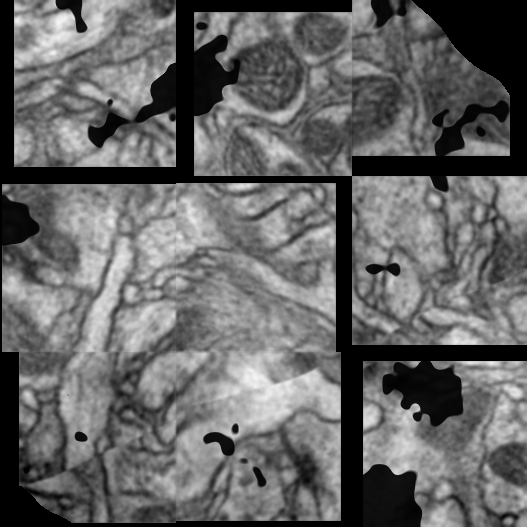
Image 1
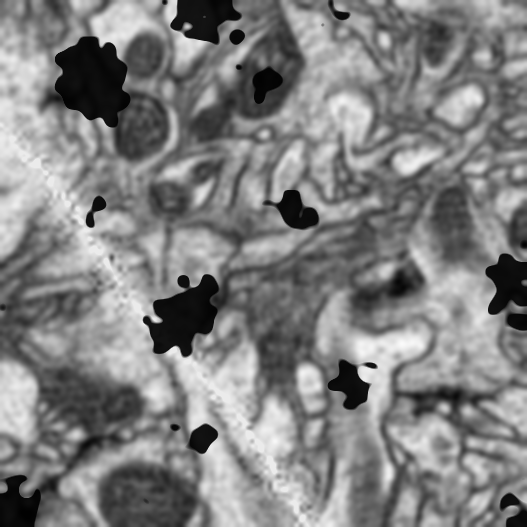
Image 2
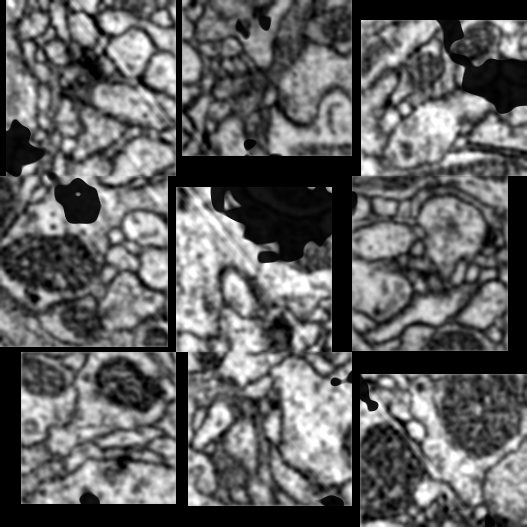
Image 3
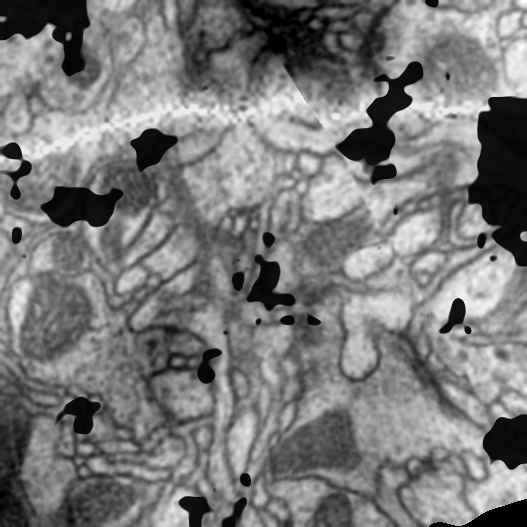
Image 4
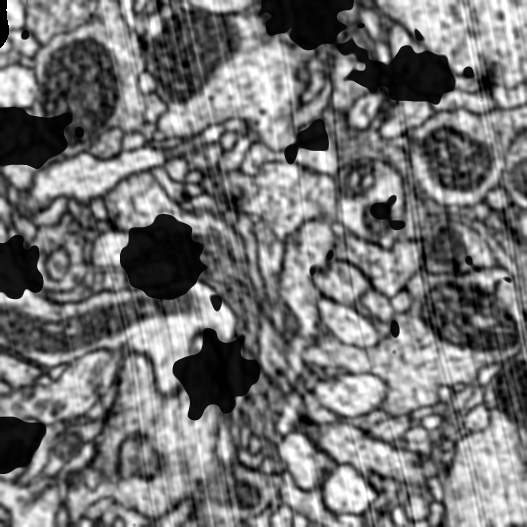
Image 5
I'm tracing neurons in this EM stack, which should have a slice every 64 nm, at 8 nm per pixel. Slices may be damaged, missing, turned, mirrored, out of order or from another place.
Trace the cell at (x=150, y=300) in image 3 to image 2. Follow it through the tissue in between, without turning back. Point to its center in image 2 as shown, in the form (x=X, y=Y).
(x=239, y=150)

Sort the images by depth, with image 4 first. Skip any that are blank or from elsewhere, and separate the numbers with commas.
4, 1, 2, 5, 3

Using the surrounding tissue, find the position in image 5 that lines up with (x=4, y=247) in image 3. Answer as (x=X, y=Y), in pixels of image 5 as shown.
(x=508, y=348)

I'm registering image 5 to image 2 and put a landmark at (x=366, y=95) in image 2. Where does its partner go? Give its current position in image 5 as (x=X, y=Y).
(x=367, y=407)

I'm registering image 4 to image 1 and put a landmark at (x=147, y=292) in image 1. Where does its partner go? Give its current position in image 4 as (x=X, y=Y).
(x=301, y=177)

